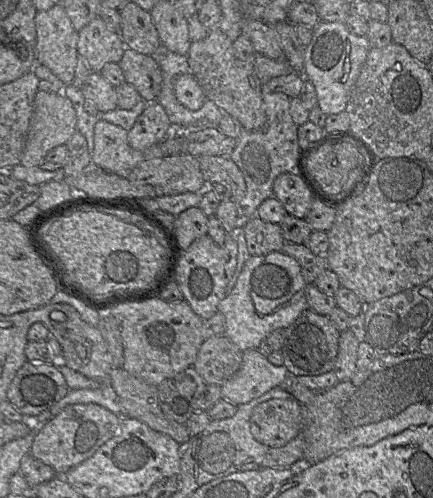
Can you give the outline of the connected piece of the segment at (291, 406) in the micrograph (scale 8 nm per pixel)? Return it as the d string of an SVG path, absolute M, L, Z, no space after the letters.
M270 399L257 405L250 417L253 438L269 448L286 445L303 426L303 406L295 399Z

